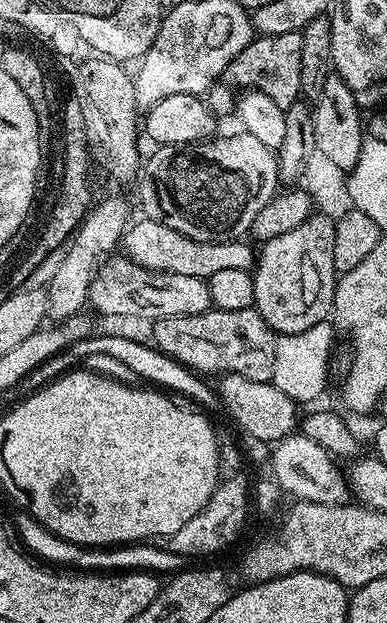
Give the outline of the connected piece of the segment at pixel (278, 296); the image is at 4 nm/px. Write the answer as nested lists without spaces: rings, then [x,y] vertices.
[[[319,213],[302,225],[274,237],[259,248],[254,259],[254,310],[277,335],[306,333],[331,316],[338,272],[334,265],[336,220]]]

